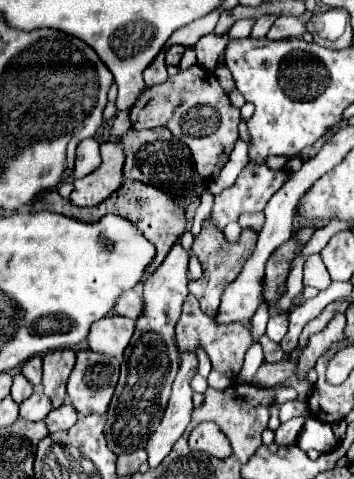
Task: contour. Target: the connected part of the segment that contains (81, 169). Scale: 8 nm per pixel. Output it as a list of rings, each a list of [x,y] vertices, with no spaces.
[[[87,138],[77,146],[77,158],[75,158],[75,178],[83,178],[101,164],[99,156],[99,142],[95,138]]]

